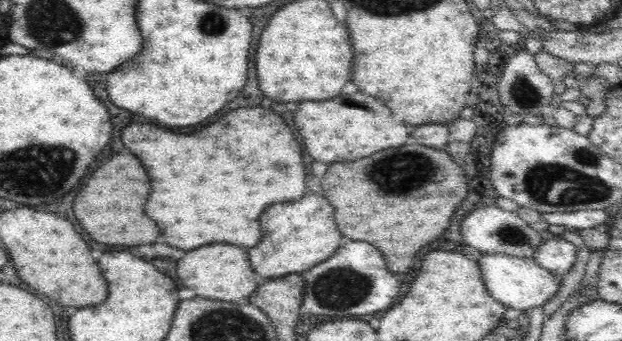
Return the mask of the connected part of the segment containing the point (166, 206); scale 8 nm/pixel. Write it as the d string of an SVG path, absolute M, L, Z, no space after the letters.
M260 106L232 110L218 122L190 134L162 130L152 124L130 124L122 130L122 142L140 158L150 176L152 192L146 202L146 214L158 224L166 242L180 250L194 250L214 240L240 248L256 247L262 236L258 218L264 208L278 202L298 201L306 194L300 142L280 114Z

